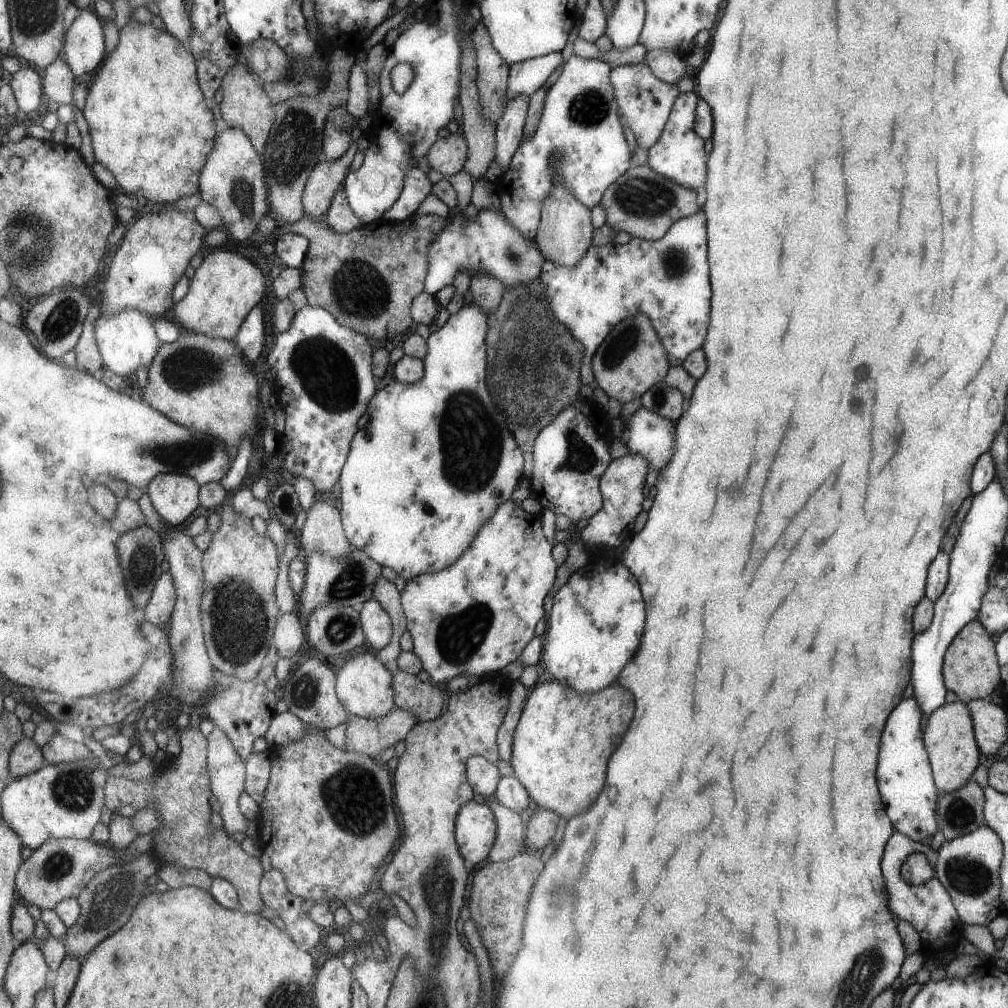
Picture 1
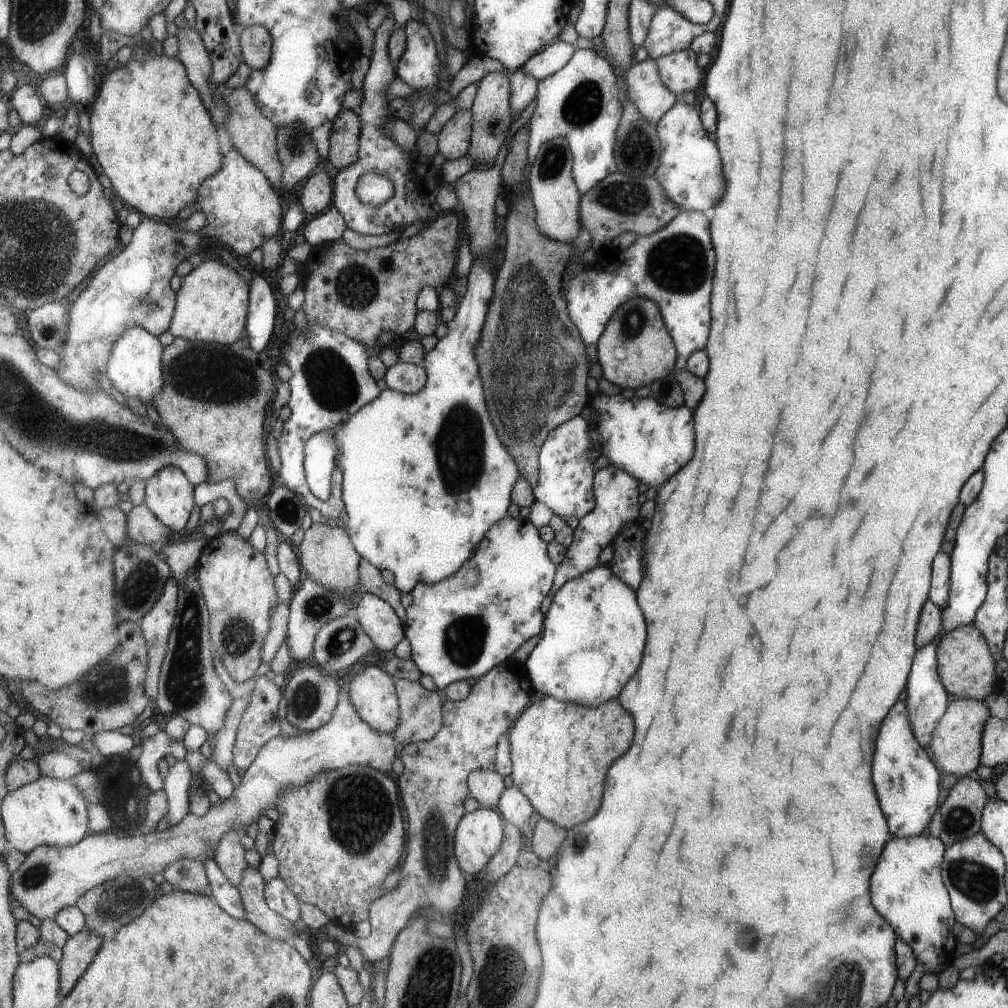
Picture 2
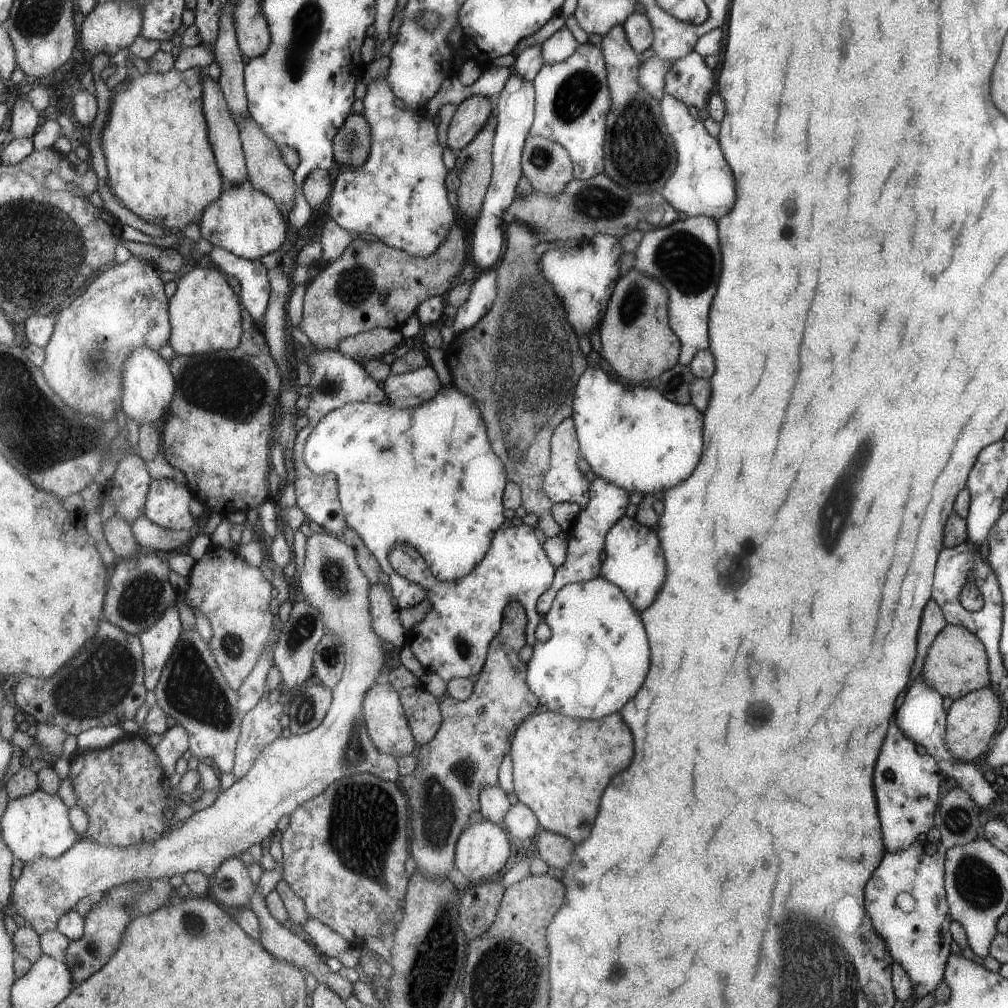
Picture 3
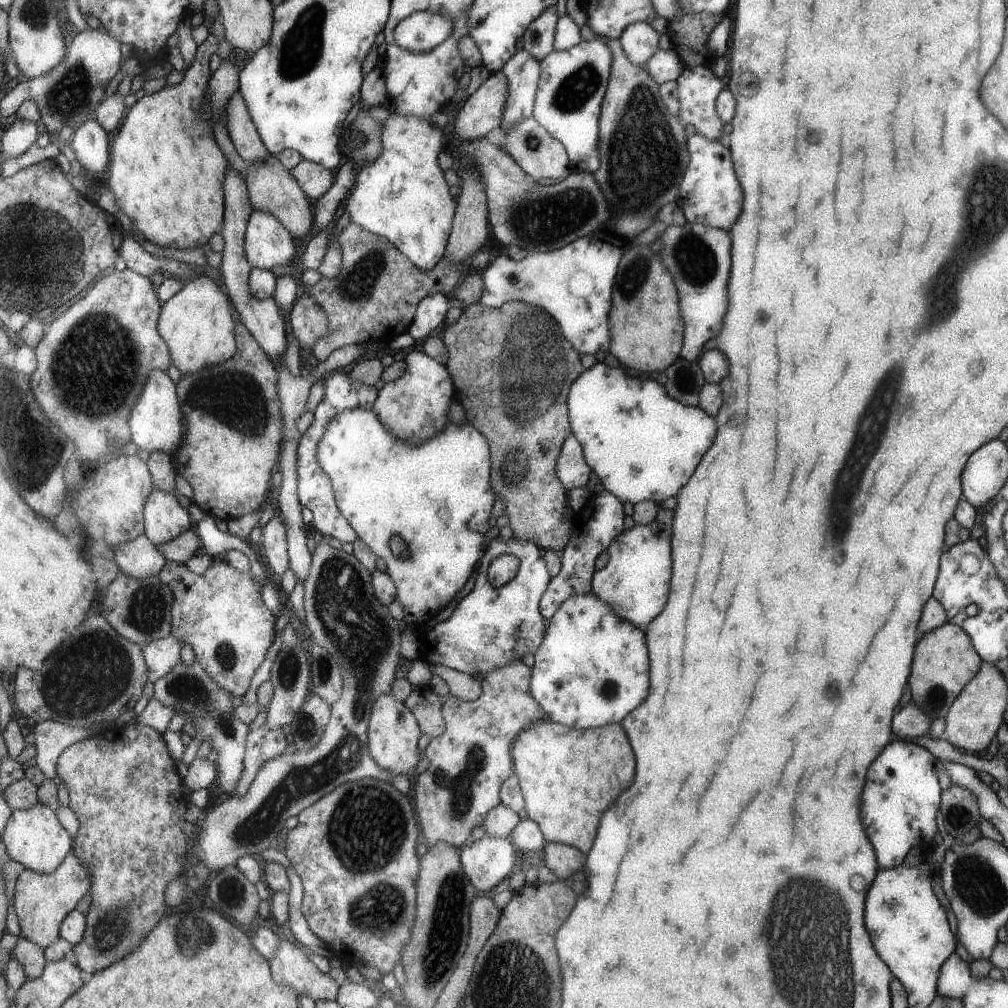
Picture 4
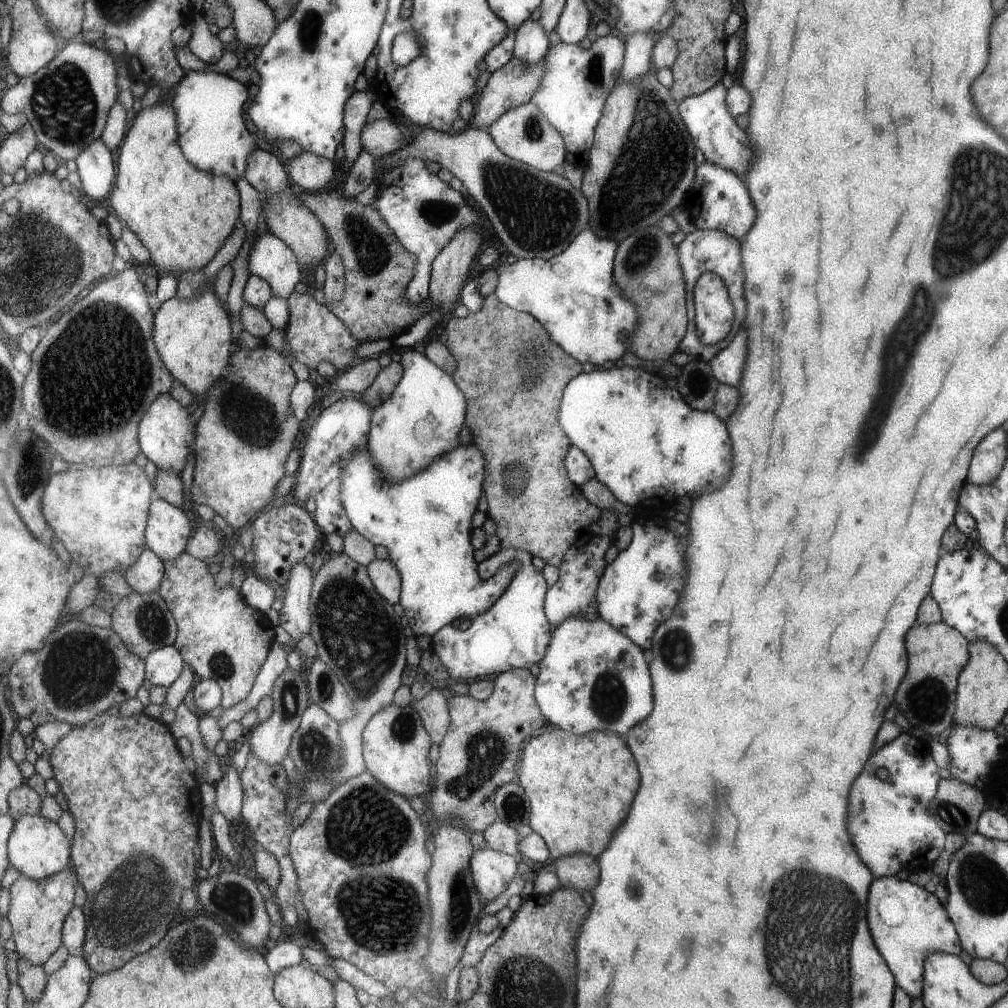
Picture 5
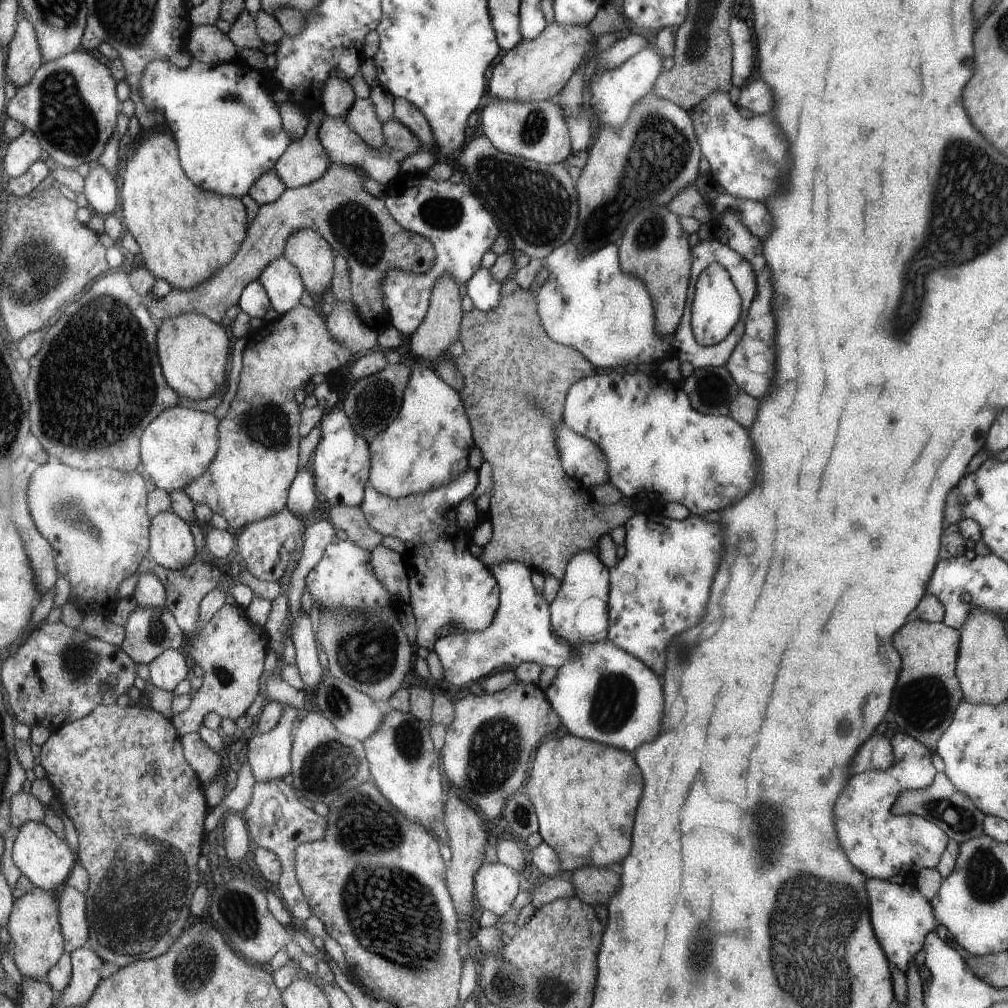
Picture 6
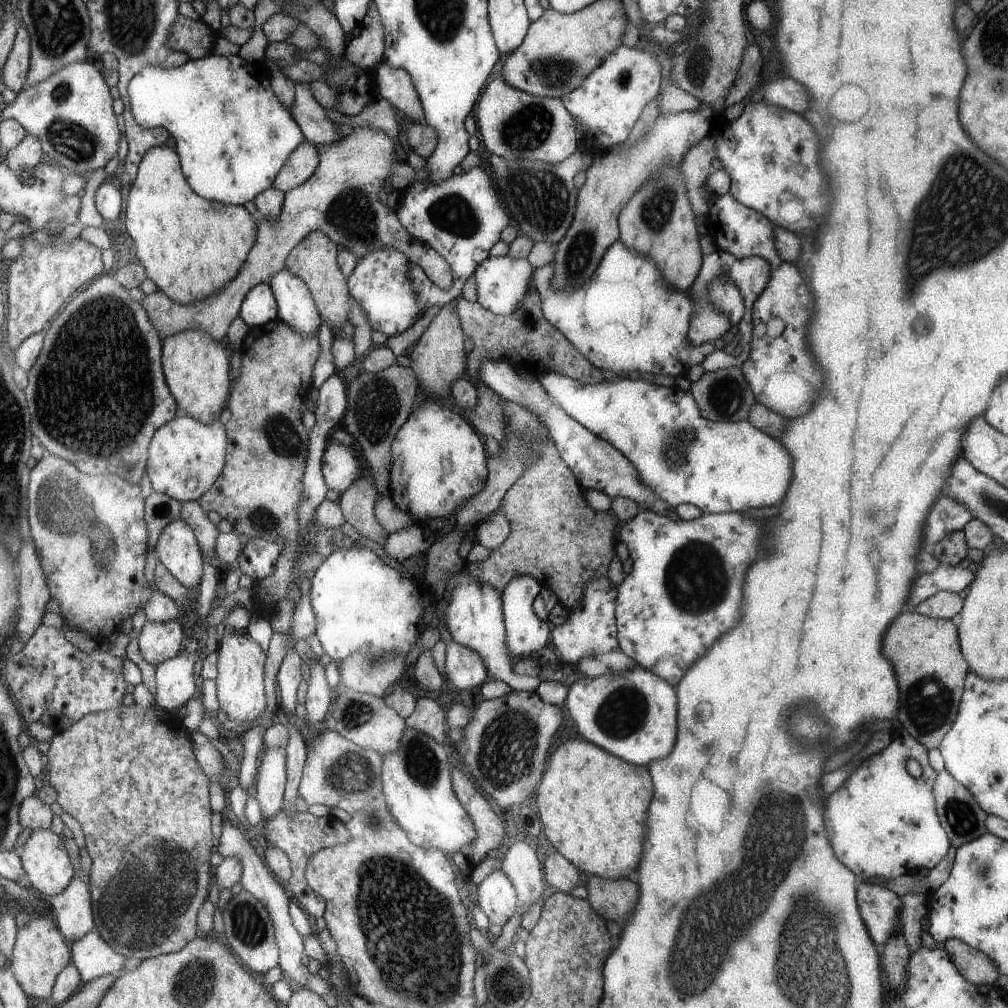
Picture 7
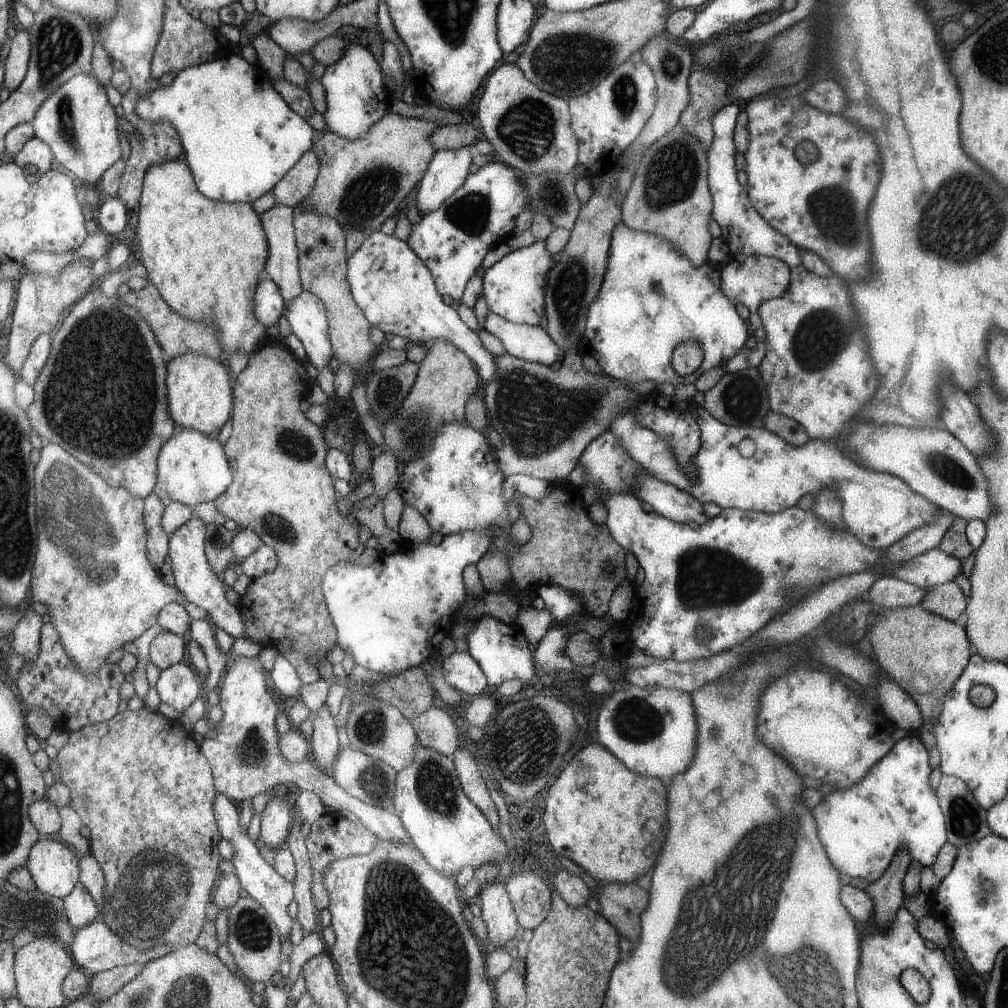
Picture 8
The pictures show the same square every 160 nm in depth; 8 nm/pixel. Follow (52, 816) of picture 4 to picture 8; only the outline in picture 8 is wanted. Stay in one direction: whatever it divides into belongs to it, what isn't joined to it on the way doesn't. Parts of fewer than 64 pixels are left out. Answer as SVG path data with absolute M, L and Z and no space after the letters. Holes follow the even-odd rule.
M45 838L33 846L27 868L38 890L65 899L80 883L80 859L75 850L62 841Z

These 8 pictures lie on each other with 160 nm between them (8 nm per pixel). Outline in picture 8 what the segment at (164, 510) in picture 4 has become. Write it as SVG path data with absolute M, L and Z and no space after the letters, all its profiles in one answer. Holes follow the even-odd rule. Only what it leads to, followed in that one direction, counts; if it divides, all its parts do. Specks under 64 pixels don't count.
M196 516L170 536L170 560L175 574L176 587L187 596L192 609L201 608L210 614L216 627L231 637L243 638L243 624L236 606L227 600L227 588L222 578L213 571L206 552L208 524Z

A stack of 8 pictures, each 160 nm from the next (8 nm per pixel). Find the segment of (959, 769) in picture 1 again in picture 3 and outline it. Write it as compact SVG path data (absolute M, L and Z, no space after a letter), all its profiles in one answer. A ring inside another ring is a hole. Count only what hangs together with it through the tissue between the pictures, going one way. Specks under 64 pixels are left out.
M991 684L969 691L951 703L949 709L946 710L947 730L944 739L954 759L971 763L979 756L979 752L985 754L987 746L990 746L989 740L997 728L997 721L1000 719L1000 708L1001 700L993 692Z

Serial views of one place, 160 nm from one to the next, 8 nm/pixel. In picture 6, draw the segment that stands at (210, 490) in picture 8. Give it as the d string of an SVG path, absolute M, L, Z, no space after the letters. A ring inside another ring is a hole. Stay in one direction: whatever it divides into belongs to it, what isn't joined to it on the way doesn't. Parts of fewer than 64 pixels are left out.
M181 405L165 409L142 436L142 466L147 478L172 495L204 475L220 450L220 420L213 413L188 409Z

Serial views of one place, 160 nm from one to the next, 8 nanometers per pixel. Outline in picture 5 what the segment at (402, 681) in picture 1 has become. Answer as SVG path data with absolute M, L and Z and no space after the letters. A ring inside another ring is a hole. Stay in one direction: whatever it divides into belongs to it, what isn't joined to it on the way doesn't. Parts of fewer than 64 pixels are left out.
M431 689L422 699L411 701L410 704L424 721L428 735L433 744L438 745L450 723L450 716L446 707L446 700L438 689Z

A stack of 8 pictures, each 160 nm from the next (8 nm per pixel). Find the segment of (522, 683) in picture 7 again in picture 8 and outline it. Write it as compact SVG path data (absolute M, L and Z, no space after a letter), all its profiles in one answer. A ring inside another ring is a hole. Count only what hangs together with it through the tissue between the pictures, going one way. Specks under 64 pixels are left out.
M481 616L475 620L474 628L467 634L468 654L480 666L489 685L500 686L505 680L516 679L529 681L533 676L533 660L531 660L530 644L519 632L519 626L501 623L491 616Z

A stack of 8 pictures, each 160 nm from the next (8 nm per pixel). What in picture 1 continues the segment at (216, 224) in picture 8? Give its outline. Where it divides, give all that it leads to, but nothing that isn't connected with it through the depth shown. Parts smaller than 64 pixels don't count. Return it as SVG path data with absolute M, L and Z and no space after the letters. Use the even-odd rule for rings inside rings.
M135 20L121 29L119 46L104 60L101 70L93 78L89 85L88 97L84 107L84 118L89 126L92 148L95 160L103 163L114 175L118 182L118 190L129 195L131 198L143 198L152 203L165 204L166 207L174 206L179 198L193 196L200 192L200 176L208 162L209 155L216 147L216 140L219 136L221 123L218 123L213 116L212 102L208 100L200 85L198 66L195 55L189 50L188 45L183 44L169 31L155 28L153 24L141 24Z

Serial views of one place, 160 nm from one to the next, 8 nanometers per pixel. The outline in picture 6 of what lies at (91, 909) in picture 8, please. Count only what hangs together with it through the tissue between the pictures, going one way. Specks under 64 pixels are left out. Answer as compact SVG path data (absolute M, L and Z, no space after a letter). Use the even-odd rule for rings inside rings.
M67 885L61 889L59 914L66 950L70 953L90 942L86 904L86 893Z

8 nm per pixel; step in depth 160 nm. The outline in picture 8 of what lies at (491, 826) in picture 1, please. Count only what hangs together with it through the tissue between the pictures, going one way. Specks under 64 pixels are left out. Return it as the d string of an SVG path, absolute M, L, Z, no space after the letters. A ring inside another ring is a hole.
M502 880L481 886L478 904L480 918L487 928L487 942L500 947L503 942L515 937L519 922L515 922L516 912Z

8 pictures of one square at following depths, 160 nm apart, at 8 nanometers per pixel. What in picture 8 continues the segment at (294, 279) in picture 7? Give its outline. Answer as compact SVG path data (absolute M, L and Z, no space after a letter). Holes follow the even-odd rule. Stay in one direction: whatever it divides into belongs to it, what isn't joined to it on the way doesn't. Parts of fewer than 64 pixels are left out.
M303 291L285 307L285 318L291 327L291 333L301 341L305 349L306 359L313 366L315 372L313 378L315 384L321 388L325 395L334 395L335 380L332 369L329 368L330 359L333 356L331 340L328 337L328 316L326 308L319 297Z

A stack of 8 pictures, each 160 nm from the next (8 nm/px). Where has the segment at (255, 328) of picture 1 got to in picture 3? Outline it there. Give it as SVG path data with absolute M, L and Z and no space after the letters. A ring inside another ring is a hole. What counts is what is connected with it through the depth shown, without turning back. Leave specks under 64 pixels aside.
M214 247L207 255L229 277L238 278L241 306L248 310L248 313L255 321L254 323L262 332L262 316L270 293L268 271L265 266L258 260L242 259L230 250L219 247Z

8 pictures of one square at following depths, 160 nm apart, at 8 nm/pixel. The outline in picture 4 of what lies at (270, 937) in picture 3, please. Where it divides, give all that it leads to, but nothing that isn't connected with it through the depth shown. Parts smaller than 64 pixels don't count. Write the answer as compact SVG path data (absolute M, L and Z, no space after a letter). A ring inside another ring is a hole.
M278 940L277 951L268 960L272 980L287 985L299 995L305 994L315 1001L335 1001L339 987L327 973L321 973L304 955L287 940Z

